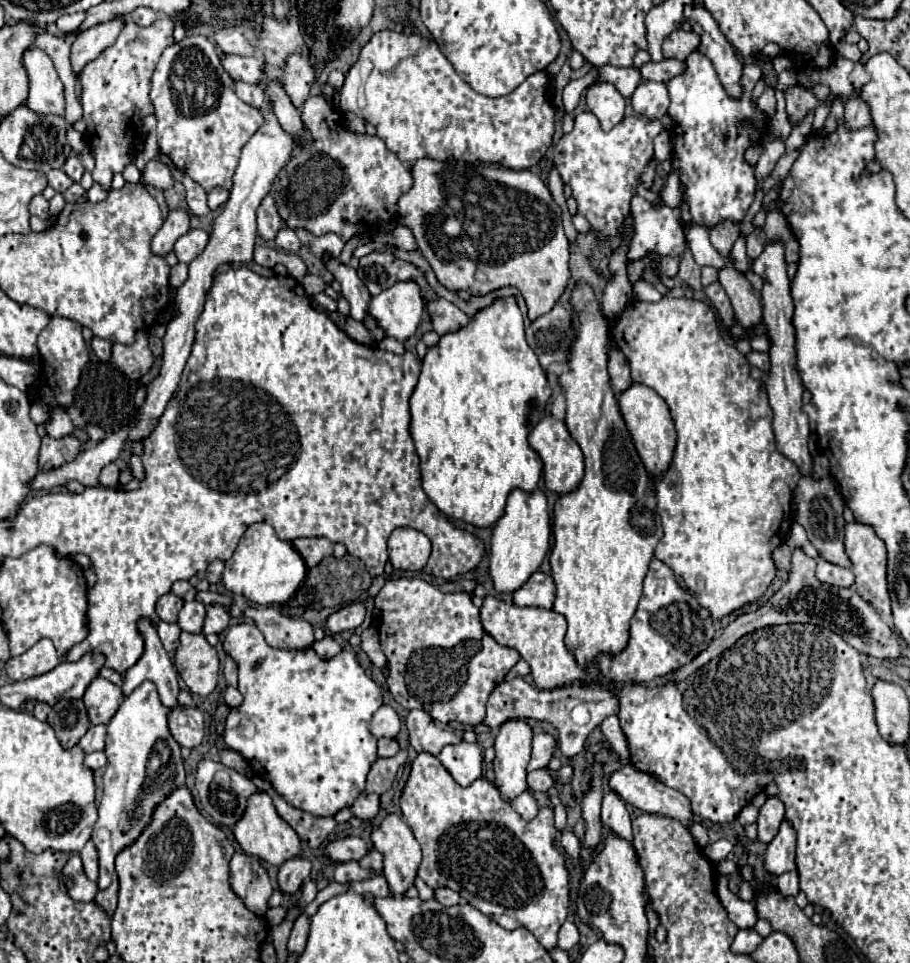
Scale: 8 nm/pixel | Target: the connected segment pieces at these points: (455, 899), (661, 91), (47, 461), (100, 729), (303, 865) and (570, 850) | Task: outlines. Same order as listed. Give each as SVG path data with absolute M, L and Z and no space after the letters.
M442 887L442 889L436 889L436 901L442 903L442 905L458 905L460 895L456 891L452 891L452 889Z
M644 81L636 87L632 95L632 107L636 113L648 119L662 119L668 111L670 95L666 83L662 81Z
M48 435L42 439L40 455L38 455L38 467L40 469L54 469L68 461L72 461L82 451L80 441L76 437L64 437L64 439L50 439Z
M96 725L88 729L88 733L80 739L78 745L84 753L94 753L104 749L104 739L106 739L106 725Z
M296 857L296 859L286 861L278 871L280 891L286 895L294 895L302 887L304 879L310 875L310 867L312 867L310 861L304 857Z
M562 831L562 839L560 839L560 845L564 849L564 853L568 855L580 855L580 841L574 833L570 831Z

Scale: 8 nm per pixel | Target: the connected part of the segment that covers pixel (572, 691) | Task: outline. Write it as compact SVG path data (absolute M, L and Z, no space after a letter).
M510 679L500 683L488 703L486 703L486 719L484 723L492 729L500 727L510 719L542 719L560 731L560 751L564 757L574 757L584 749L586 737L608 717L618 713L618 701L606 691L598 687L560 687L554 691L540 691L530 687L524 679Z

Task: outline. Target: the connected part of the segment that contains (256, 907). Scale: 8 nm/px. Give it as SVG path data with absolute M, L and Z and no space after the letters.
M236 853L230 861L230 887L242 903L258 917L268 911L268 899L274 893L270 879L256 857Z

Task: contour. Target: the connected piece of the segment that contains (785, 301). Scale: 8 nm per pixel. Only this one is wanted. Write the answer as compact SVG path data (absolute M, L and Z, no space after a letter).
M766 243L764 253L752 261L752 271L764 279L762 287L762 305L764 305L764 325L766 335L770 341L770 361L772 369L766 377L766 389L770 407L774 411L772 429L776 435L778 449L790 457L800 473L810 475L812 473L812 459L808 453L808 439L810 439L810 423L806 413L802 411L802 393L804 385L796 369L796 331L792 325L794 317L794 301L790 295L790 279L786 277L786 261L784 261L784 245L782 243Z

